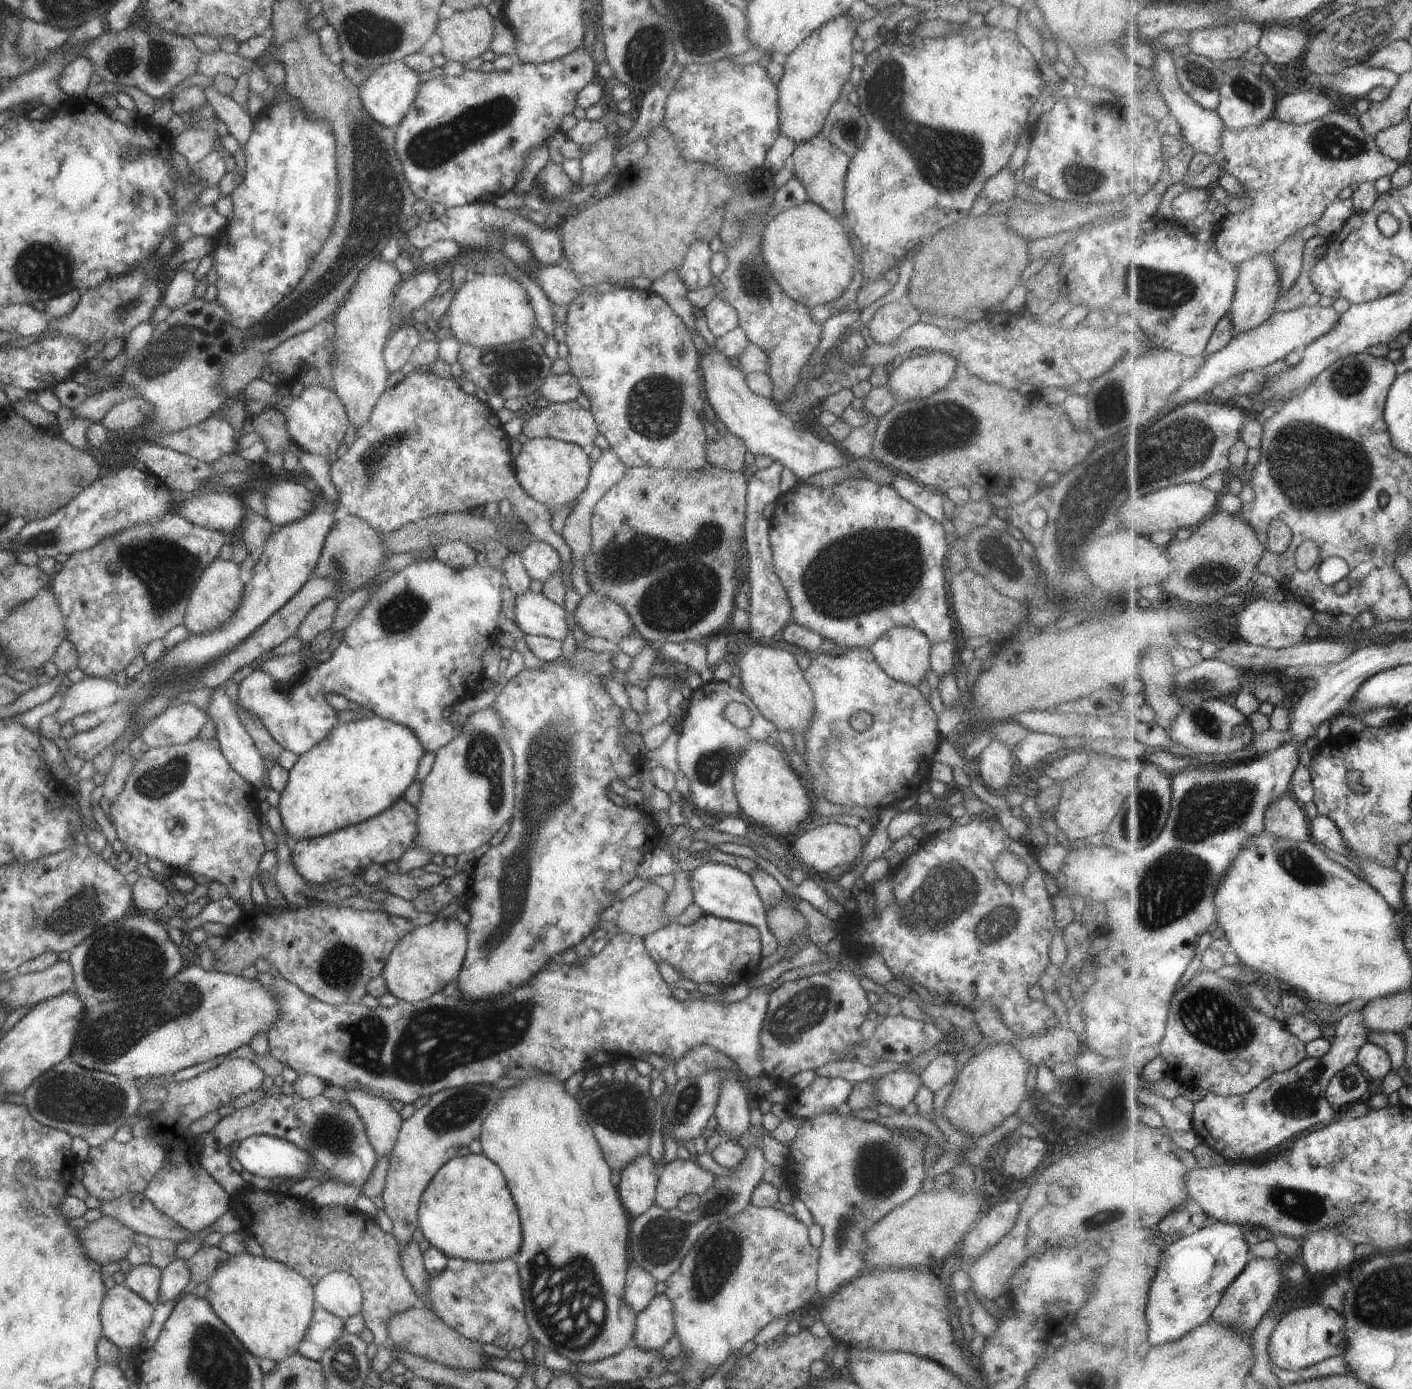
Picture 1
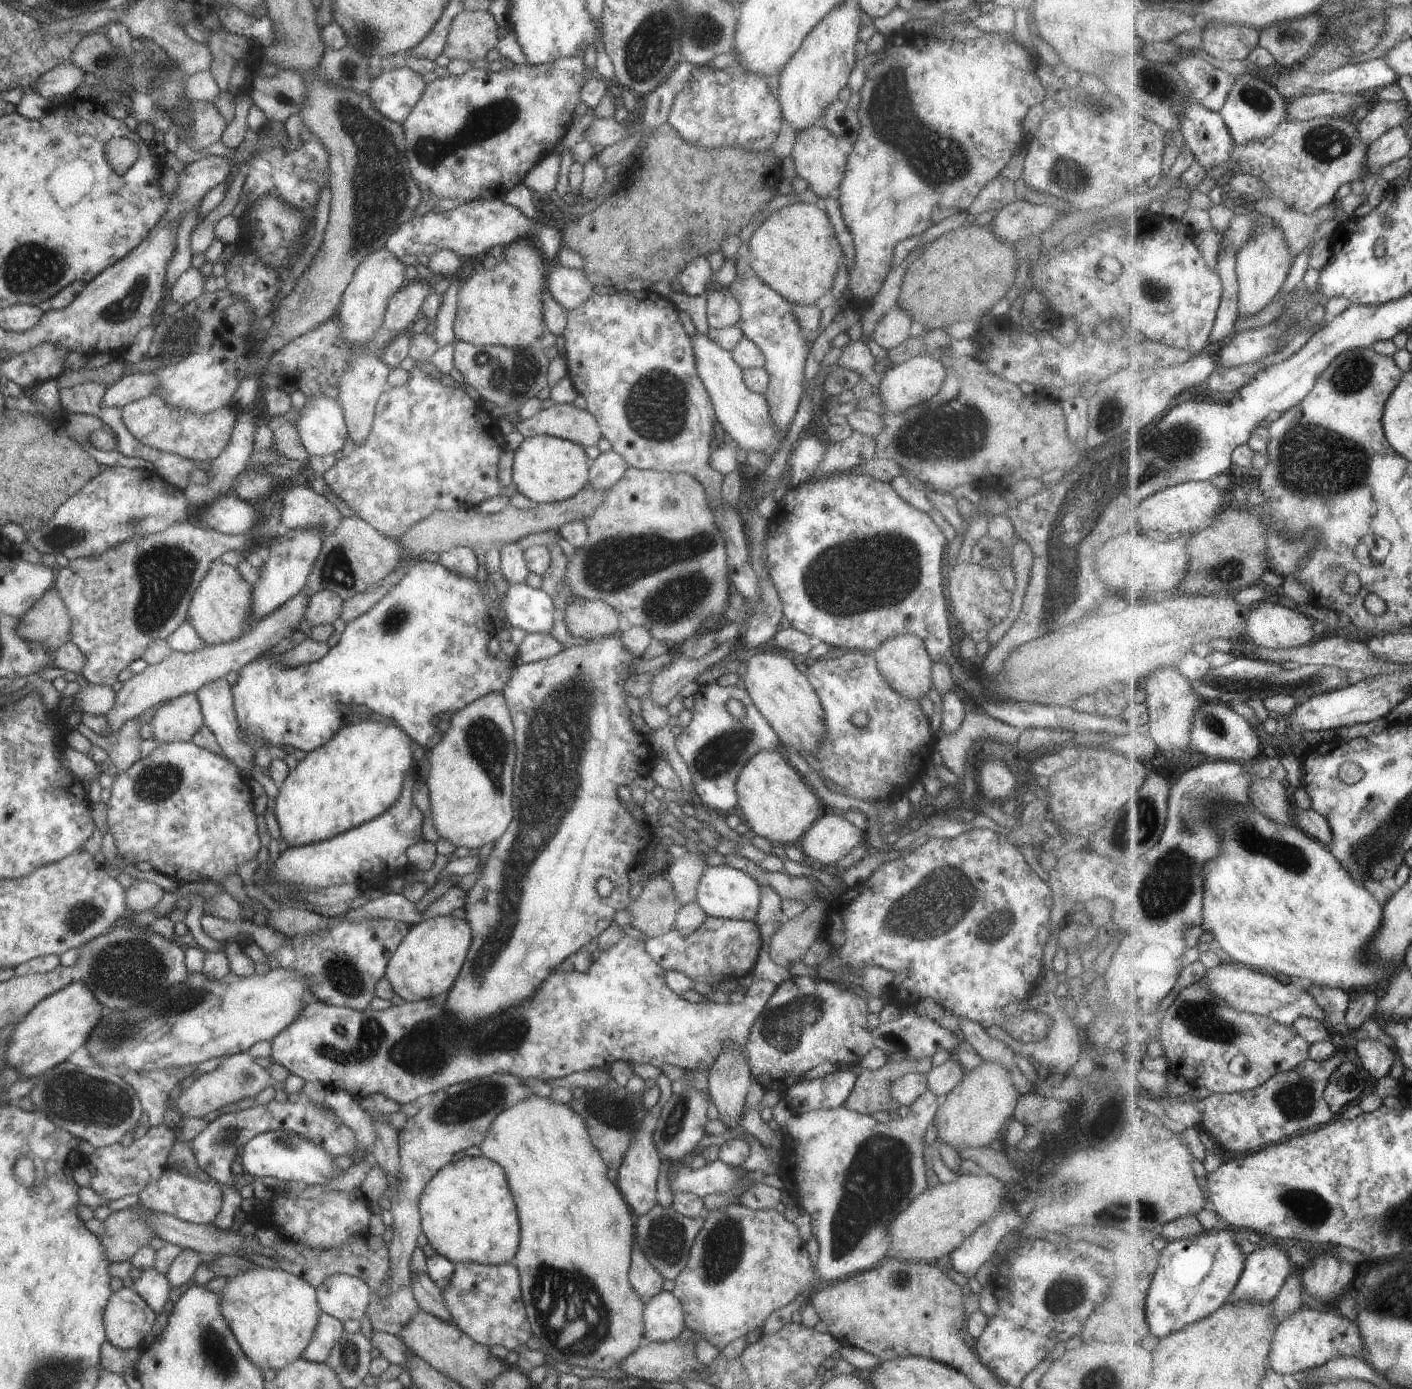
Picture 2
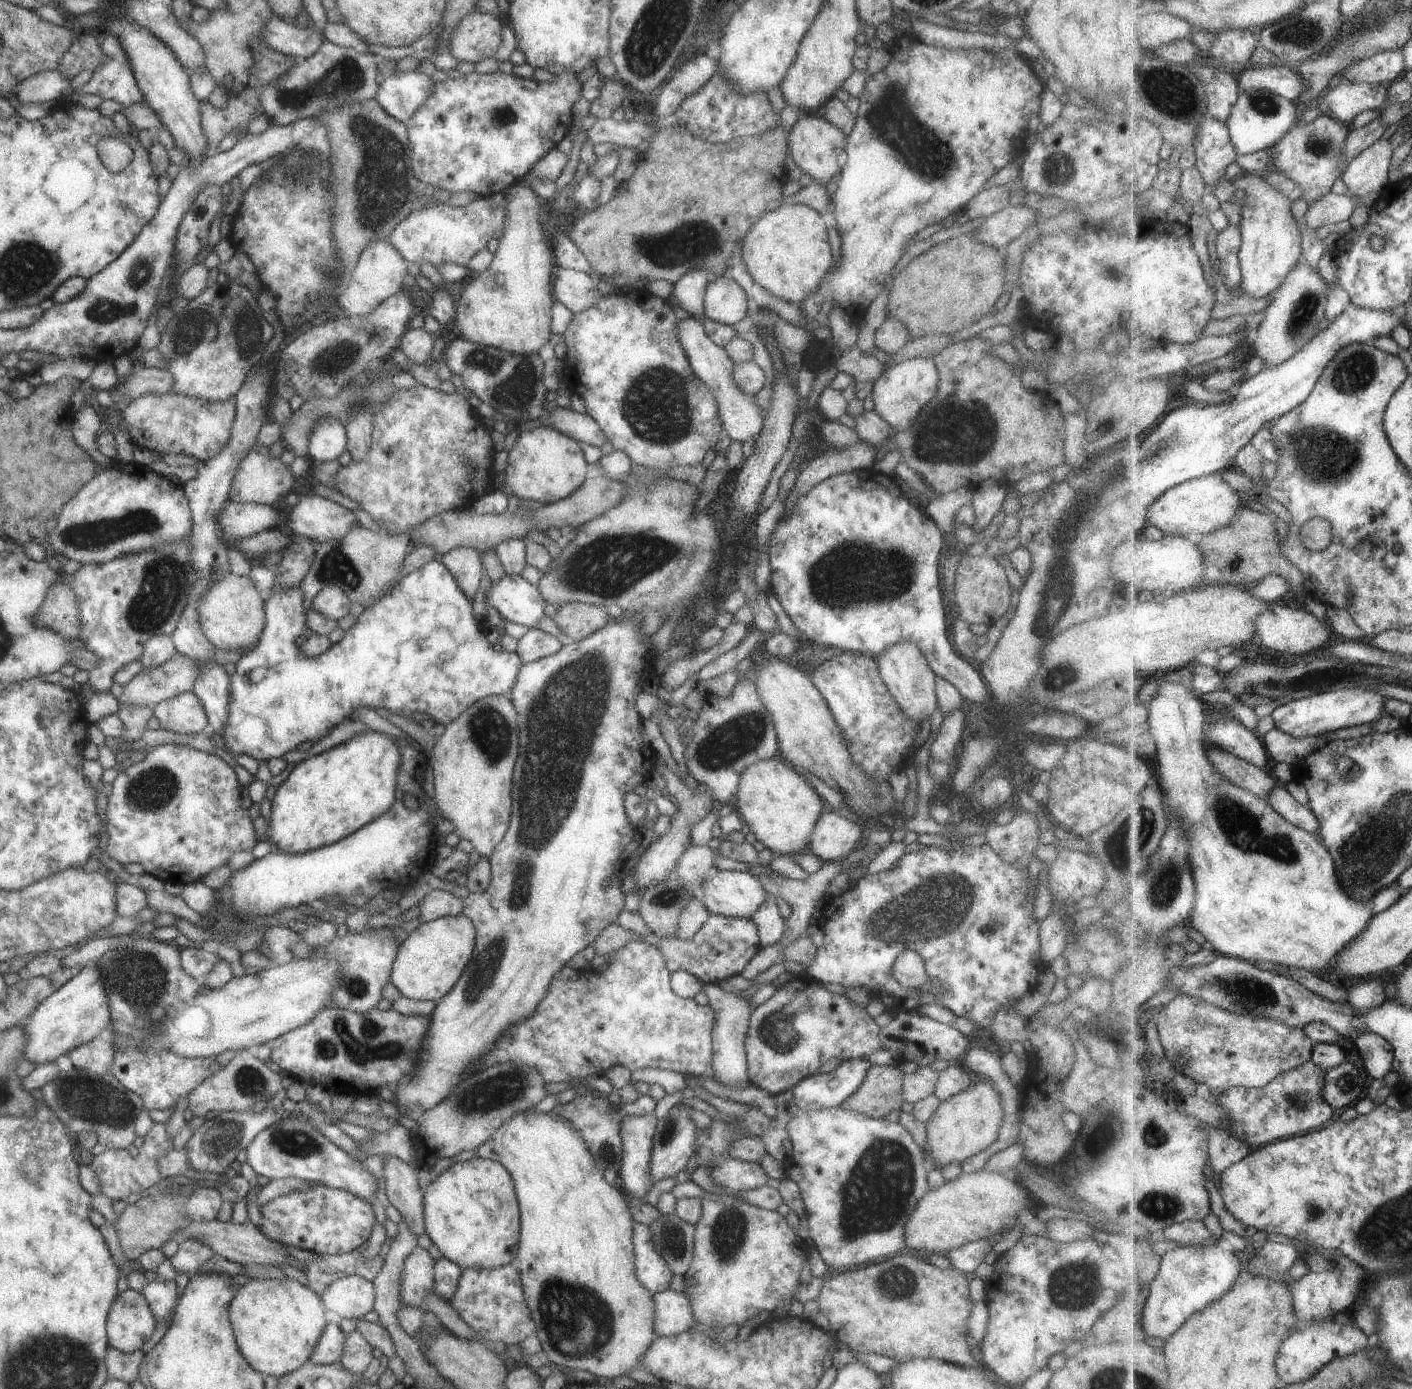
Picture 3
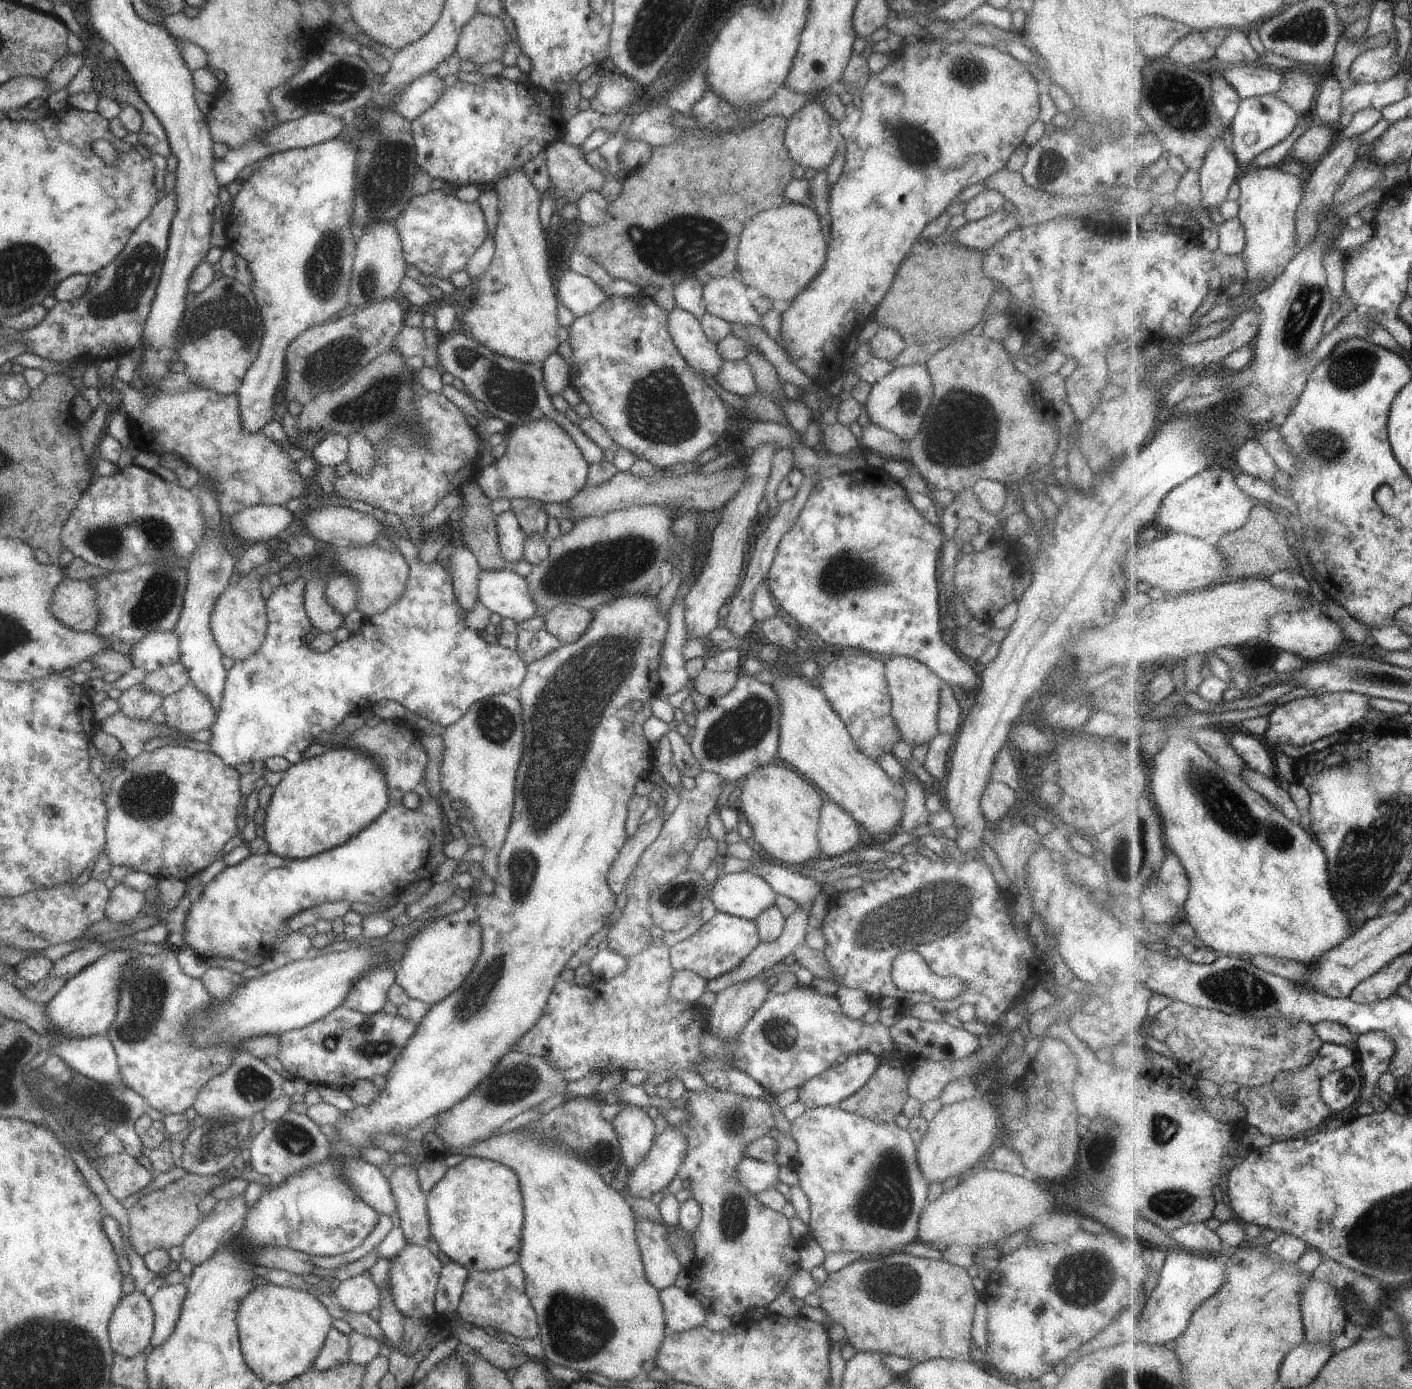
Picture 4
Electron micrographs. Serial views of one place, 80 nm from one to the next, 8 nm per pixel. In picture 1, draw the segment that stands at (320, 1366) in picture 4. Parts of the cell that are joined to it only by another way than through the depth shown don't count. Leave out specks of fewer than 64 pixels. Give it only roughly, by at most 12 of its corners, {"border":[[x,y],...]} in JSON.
{"border":[[314,1309],[296,1353],[318,1361],[344,1321]]}

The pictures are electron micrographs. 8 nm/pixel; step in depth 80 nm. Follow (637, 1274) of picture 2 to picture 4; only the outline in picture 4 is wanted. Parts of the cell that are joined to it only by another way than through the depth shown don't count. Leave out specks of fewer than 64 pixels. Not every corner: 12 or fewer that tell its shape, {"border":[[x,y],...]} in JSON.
{"border":[[645,1218],[634,1224],[647,1284],[672,1286],[682,1268],[665,1228]]}

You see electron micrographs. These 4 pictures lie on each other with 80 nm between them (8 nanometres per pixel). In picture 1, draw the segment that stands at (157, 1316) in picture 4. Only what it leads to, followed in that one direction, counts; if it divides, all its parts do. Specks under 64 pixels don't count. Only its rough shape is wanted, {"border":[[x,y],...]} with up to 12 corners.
{"border":[[150,1263],[124,1265],[122,1285],[157,1304],[161,1271]]}

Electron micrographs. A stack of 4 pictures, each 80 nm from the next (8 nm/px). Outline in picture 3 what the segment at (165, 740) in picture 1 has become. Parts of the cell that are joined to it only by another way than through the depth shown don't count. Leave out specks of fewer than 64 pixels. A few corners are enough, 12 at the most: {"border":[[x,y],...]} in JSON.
{"border":[[190,690],[154,704],[158,728],[199,733],[208,725]]}

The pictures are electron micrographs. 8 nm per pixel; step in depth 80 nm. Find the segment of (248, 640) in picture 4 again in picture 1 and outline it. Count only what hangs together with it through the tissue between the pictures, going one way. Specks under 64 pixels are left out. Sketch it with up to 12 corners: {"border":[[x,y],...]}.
{"border":[[213,559],[186,600],[182,625],[215,631],[240,603],[233,561]]}

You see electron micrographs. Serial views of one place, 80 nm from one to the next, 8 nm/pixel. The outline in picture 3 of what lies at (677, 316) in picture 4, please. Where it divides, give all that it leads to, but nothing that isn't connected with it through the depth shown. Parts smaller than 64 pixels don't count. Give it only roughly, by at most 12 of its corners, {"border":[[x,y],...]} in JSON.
{"border":[[693,317],[676,335],[693,374],[713,393],[725,441],[760,433],[753,395],[731,380],[723,347]]}

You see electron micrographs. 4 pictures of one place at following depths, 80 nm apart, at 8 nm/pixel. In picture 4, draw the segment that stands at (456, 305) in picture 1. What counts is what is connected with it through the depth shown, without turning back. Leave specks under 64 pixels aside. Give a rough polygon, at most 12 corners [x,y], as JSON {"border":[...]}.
{"border":[[521,170],[495,182],[495,251],[457,330],[541,364],[558,302]]}

